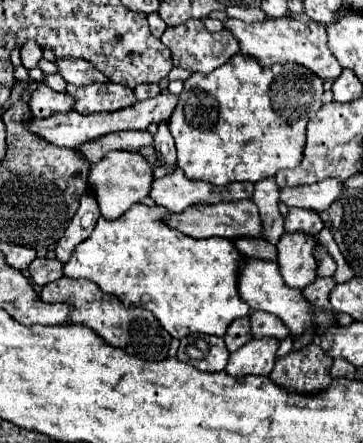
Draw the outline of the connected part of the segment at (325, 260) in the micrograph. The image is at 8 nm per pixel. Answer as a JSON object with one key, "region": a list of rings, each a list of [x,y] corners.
{"region":[[[316,245],[314,247],[314,257],[318,261],[318,277],[332,277],[334,271],[336,271],[336,263],[334,259],[330,257],[330,253],[326,251],[324,245]]]}

